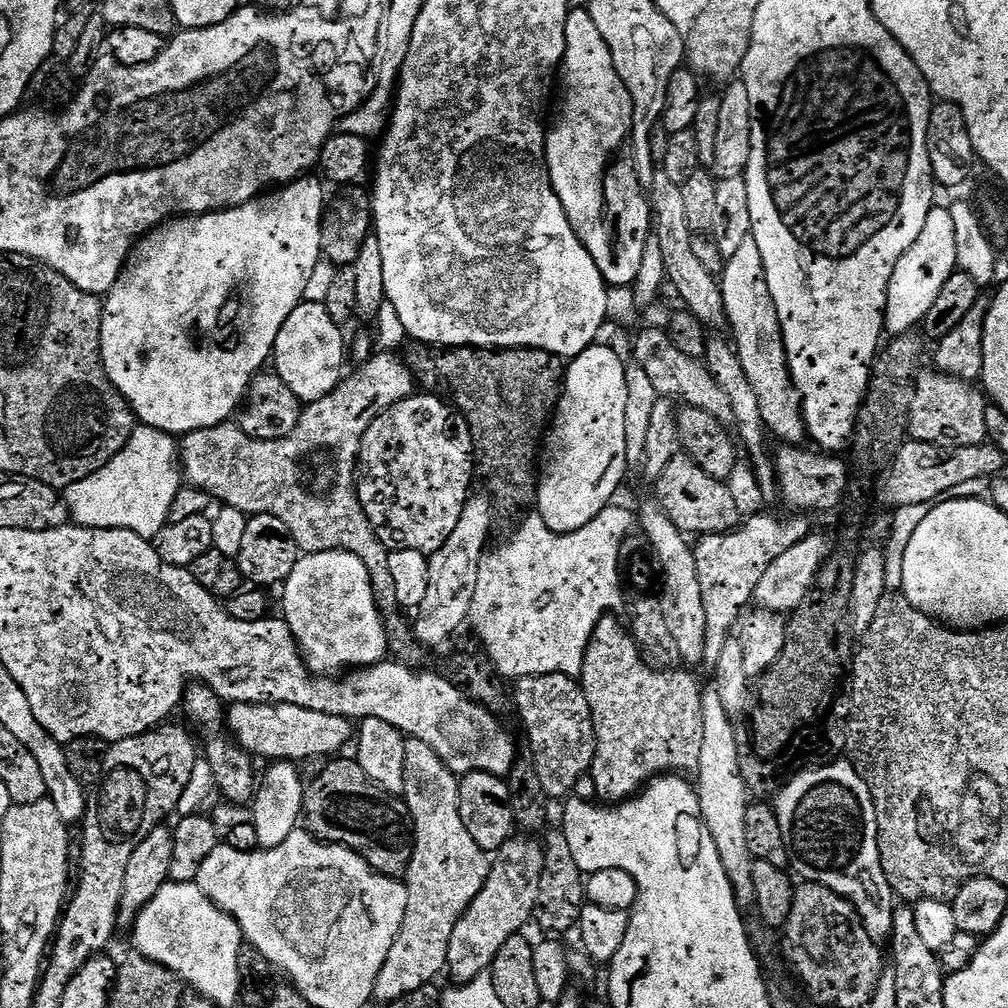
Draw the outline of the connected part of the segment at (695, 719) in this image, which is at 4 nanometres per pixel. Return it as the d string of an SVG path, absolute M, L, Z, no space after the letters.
M615 615L604 616L594 630L584 655L584 666L578 683L590 702L590 714L596 735L596 753L591 776L597 794L604 802L623 802L639 793L649 780L661 774L695 774L702 758L702 710L704 692L688 672L657 670L644 659L631 631L615 620Z

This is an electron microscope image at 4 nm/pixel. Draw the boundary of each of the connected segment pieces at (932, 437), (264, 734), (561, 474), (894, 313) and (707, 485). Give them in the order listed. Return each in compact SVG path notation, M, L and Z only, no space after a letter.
M924 370L916 377L916 396L912 399L910 418L908 419L908 431L911 439L921 440L923 444L937 444L939 448L961 448L985 443L988 440L986 410L989 405L985 393L969 381L960 380L943 370L935 371Z
M233 704L227 709L226 723L241 748L253 757L265 756L268 762L301 762L311 756L332 758L354 740L353 721L293 704Z
M603 342L592 344L582 350L582 354L571 357L564 373L560 401L556 403L550 424L538 460L535 507L544 519L544 525L552 532L577 532L613 503L612 495L619 490L624 471L630 468L626 458L626 360Z
M933 206L926 218L926 226L922 226L922 234L918 234L914 246L910 246L894 266L884 307L887 331L892 334L913 331L923 321L926 310L934 306L938 290L942 290L942 282L946 282L954 271L957 271L954 218L947 207Z
M681 454L670 458L670 466L662 470L662 478L654 481L654 499L682 533L725 533L733 531L742 520L736 496L728 487L725 481L710 478L702 466L695 464L686 454Z

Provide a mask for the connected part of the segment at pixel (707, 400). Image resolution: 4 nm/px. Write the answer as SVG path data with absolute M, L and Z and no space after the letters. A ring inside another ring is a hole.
M648 326L644 330L636 340L634 360L642 366L642 370L646 370L650 382L654 382L654 390L658 390L660 397L671 398L676 402L681 400L681 405L706 410L710 414L723 417L728 408L728 399L722 386L714 382L707 364L703 360L690 358L690 354L682 354L682 350L674 346L665 329Z

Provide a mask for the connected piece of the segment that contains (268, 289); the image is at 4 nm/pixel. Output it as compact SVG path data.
M312 178L293 180L290 184L257 196L255 200L239 204L237 208L173 218L153 228L147 236L141 236L136 241L119 278L103 301L100 357L110 382L127 398L128 405L136 413L137 421L141 425L157 428L169 434L183 434L227 424L233 419L234 413L248 395L252 380L265 367L263 364L267 360L269 363L286 318L290 318L290 314L304 300L306 282L310 282L310 274L314 274L314 266L322 258L320 226L326 211L325 185L319 179L318 181L308 179Z

